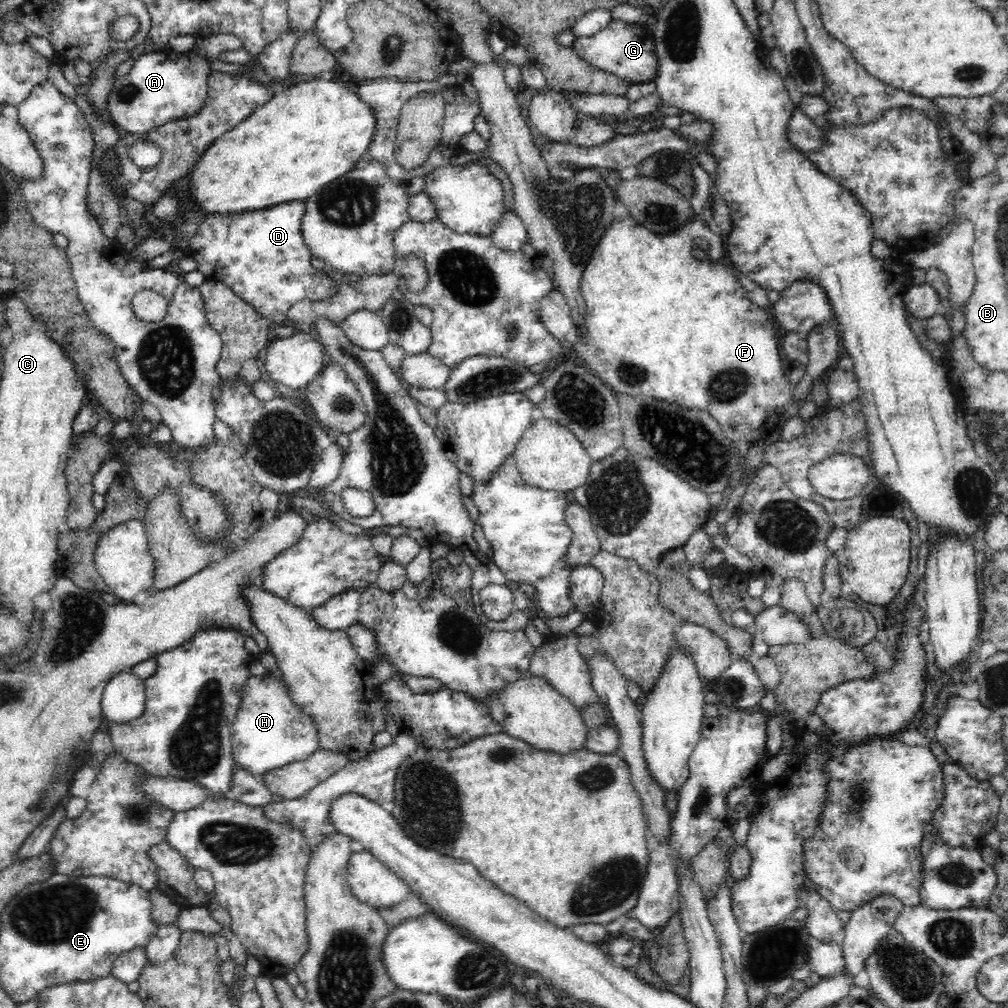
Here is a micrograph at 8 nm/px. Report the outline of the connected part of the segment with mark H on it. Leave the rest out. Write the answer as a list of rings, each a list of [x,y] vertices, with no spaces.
[[[264,674],[262,677],[250,675],[241,690],[241,699],[241,707],[238,708],[236,720],[230,728],[232,733],[232,755],[235,764],[241,767],[243,771],[250,773],[251,776],[262,778],[271,771],[286,767],[288,764],[306,760],[316,750],[319,750],[315,724],[291,702],[283,681],[280,681],[277,677],[268,674]]]

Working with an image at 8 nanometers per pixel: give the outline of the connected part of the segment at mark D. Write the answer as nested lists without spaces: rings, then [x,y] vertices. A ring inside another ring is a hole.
[[[291,200],[291,201],[281,201],[278,204],[271,205],[268,208],[263,209],[253,209],[247,210],[241,213],[208,213],[204,216],[204,222],[202,222],[197,230],[197,233],[189,240],[188,247],[196,263],[198,263],[198,271],[202,272],[206,276],[207,280],[221,281],[227,284],[230,289],[233,290],[237,296],[240,296],[247,304],[250,304],[260,316],[267,320],[271,326],[278,326],[286,322],[287,312],[296,305],[296,302],[300,300],[312,300],[316,301],[320,298],[331,297],[332,294],[336,292],[336,283],[329,277],[326,278],[324,275],[320,274],[317,270],[312,268],[310,249],[305,245],[304,237],[302,236],[302,218],[304,218],[306,212],[306,206],[304,205],[304,200]]]

